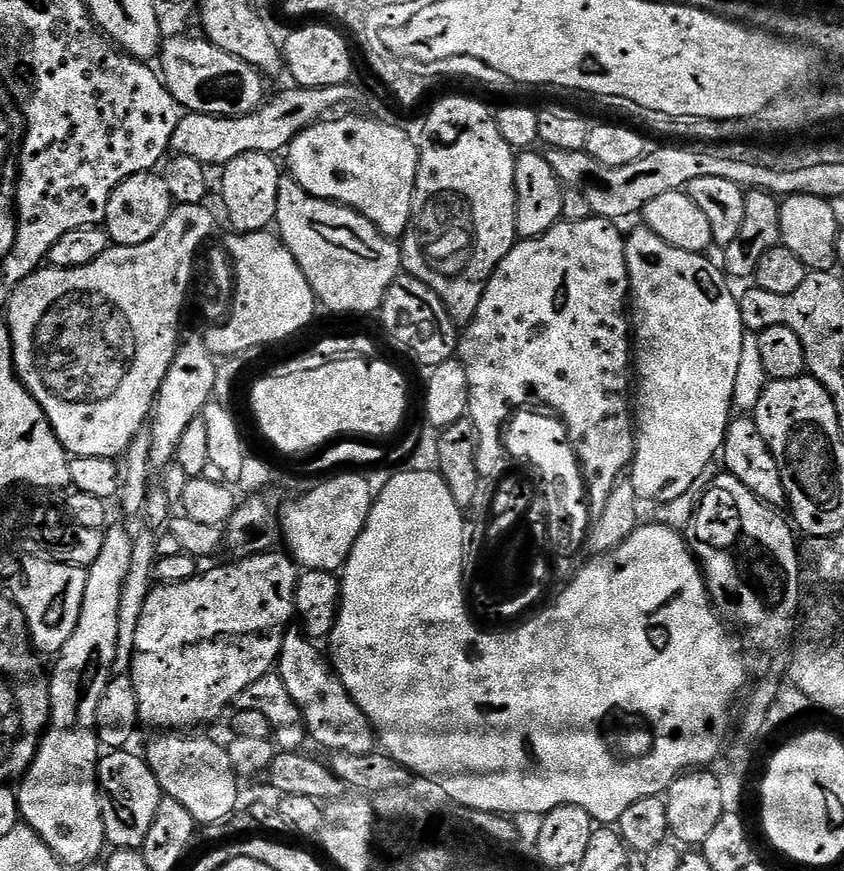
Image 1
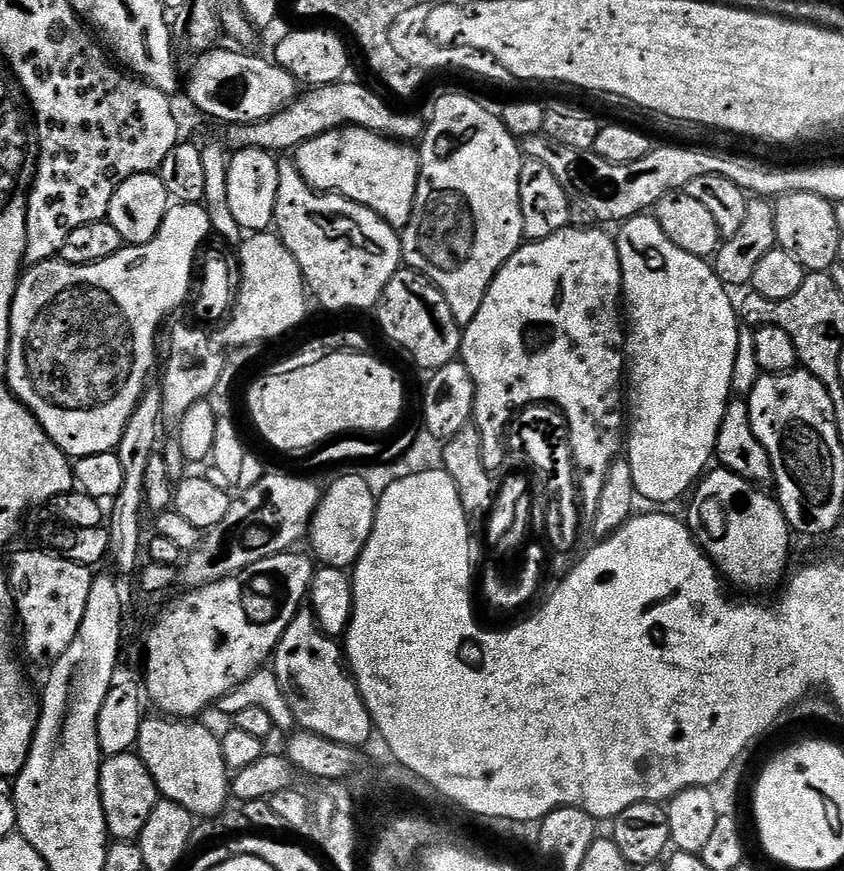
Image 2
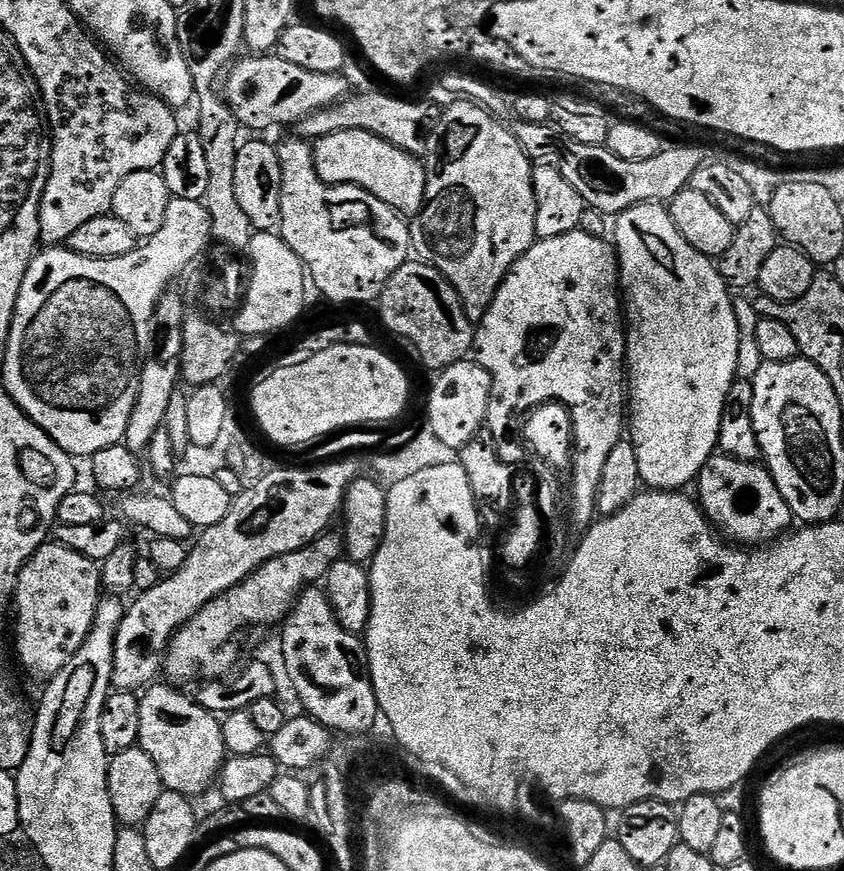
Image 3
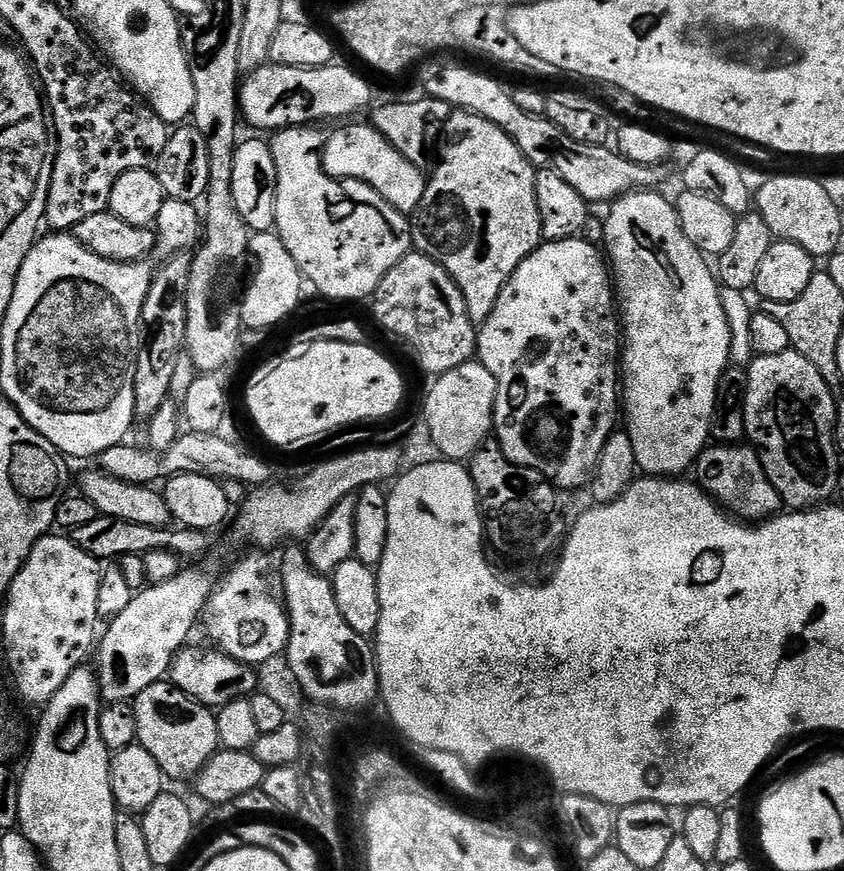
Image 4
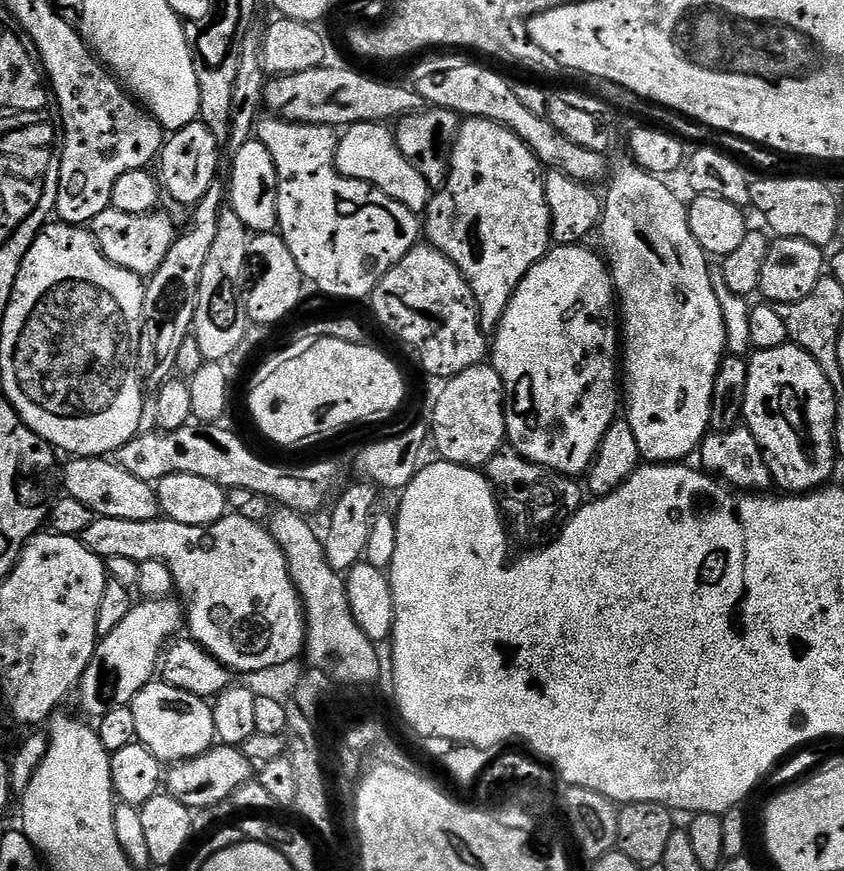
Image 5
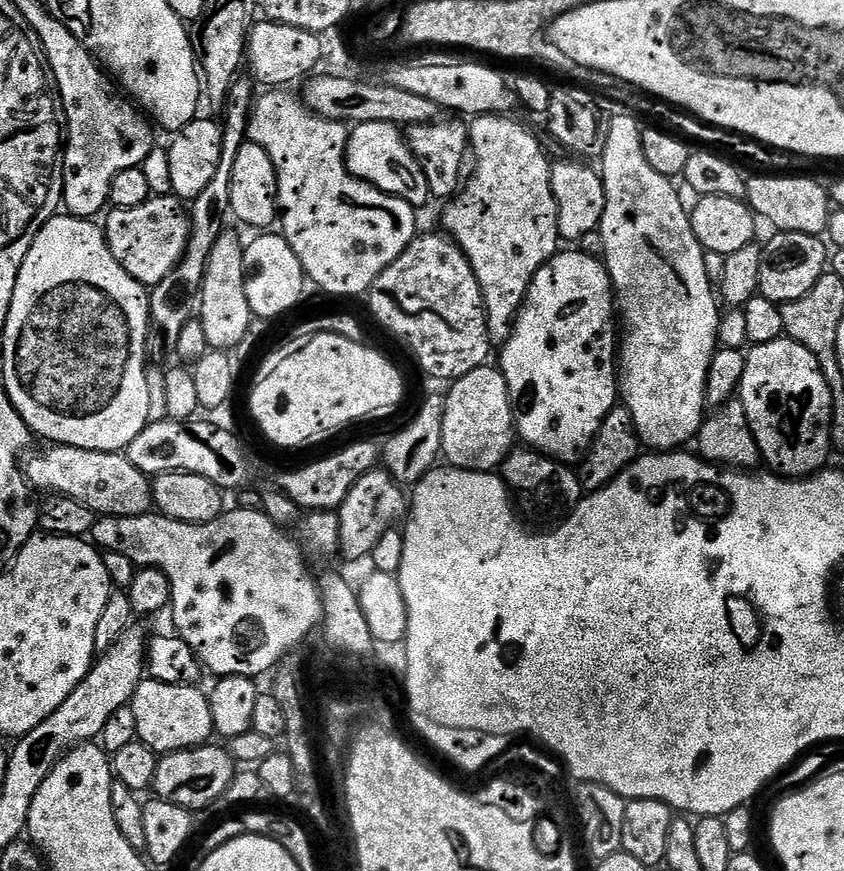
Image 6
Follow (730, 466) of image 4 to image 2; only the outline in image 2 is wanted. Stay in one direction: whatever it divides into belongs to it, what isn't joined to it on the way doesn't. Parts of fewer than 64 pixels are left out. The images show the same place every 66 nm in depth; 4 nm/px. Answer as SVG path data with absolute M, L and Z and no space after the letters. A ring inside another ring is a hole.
M723 466L714 468L695 485L691 497L692 509L686 515L686 523L692 539L704 549L731 587L733 584L748 592L756 592L759 588L779 589L789 571L788 551L794 539L779 499L772 494L767 496L757 485Z

